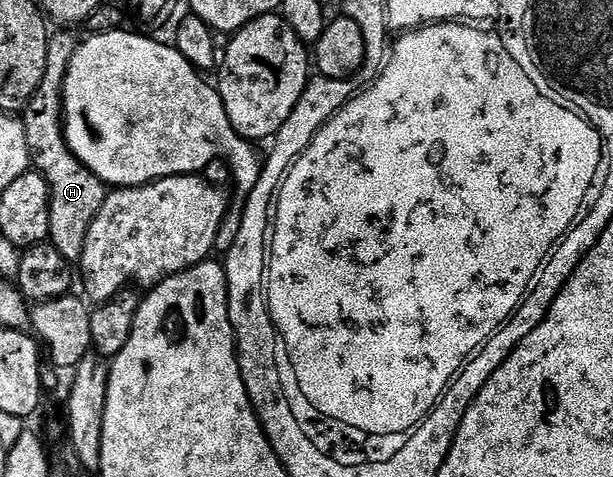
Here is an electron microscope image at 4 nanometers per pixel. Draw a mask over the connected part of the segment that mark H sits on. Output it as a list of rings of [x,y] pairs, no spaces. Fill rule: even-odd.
[[[71,30],[60,31],[61,35],[53,34],[48,41],[48,64],[45,76],[41,84],[34,92],[26,107],[22,111],[22,122],[26,133],[26,145],[28,146],[28,157],[31,166],[43,175],[49,185],[49,231],[48,239],[53,247],[62,253],[62,257],[69,261],[79,260],[82,249],[86,245],[86,233],[104,204],[106,194],[105,183],[76,159],[74,153],[68,148],[64,137],[64,124],[62,122],[62,100],[64,97],[64,78],[67,75],[67,67],[71,61],[72,54],[76,51],[77,37],[71,35]]]

